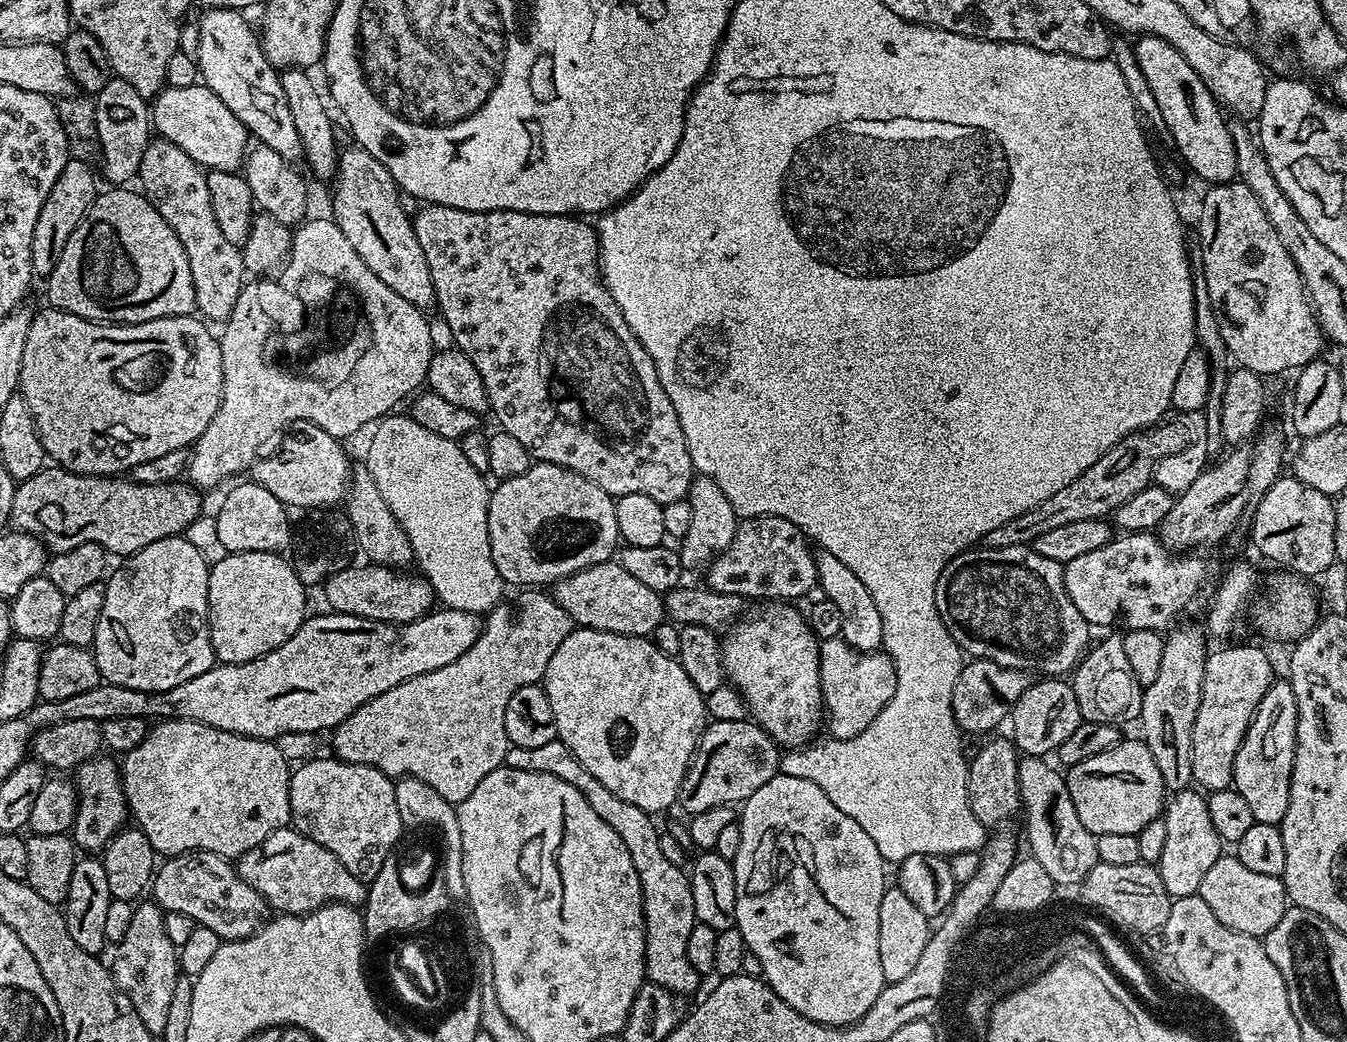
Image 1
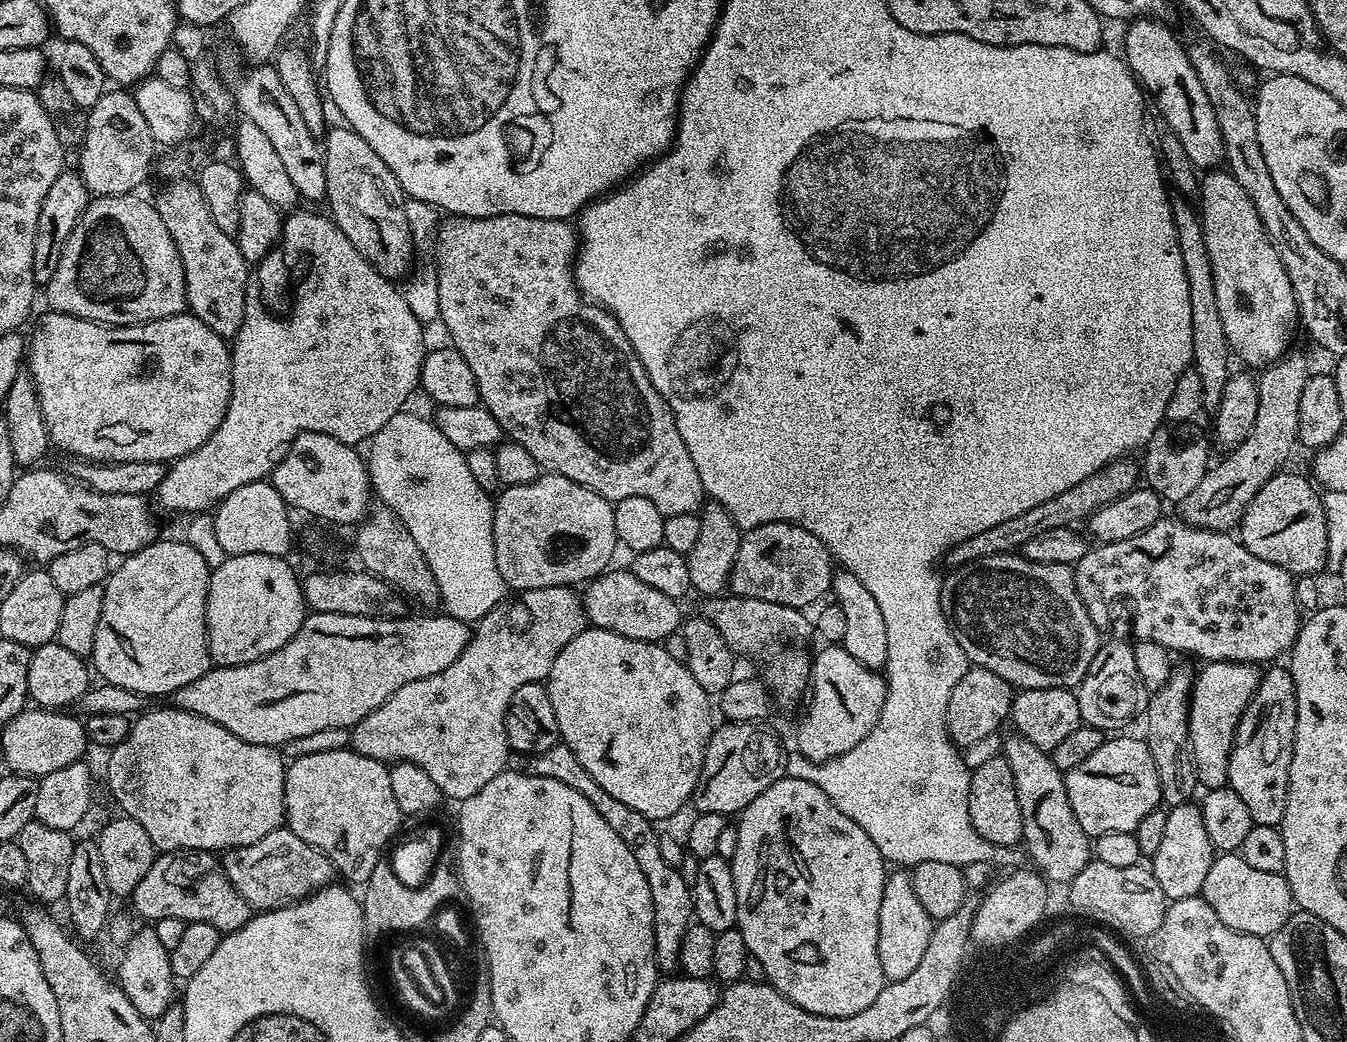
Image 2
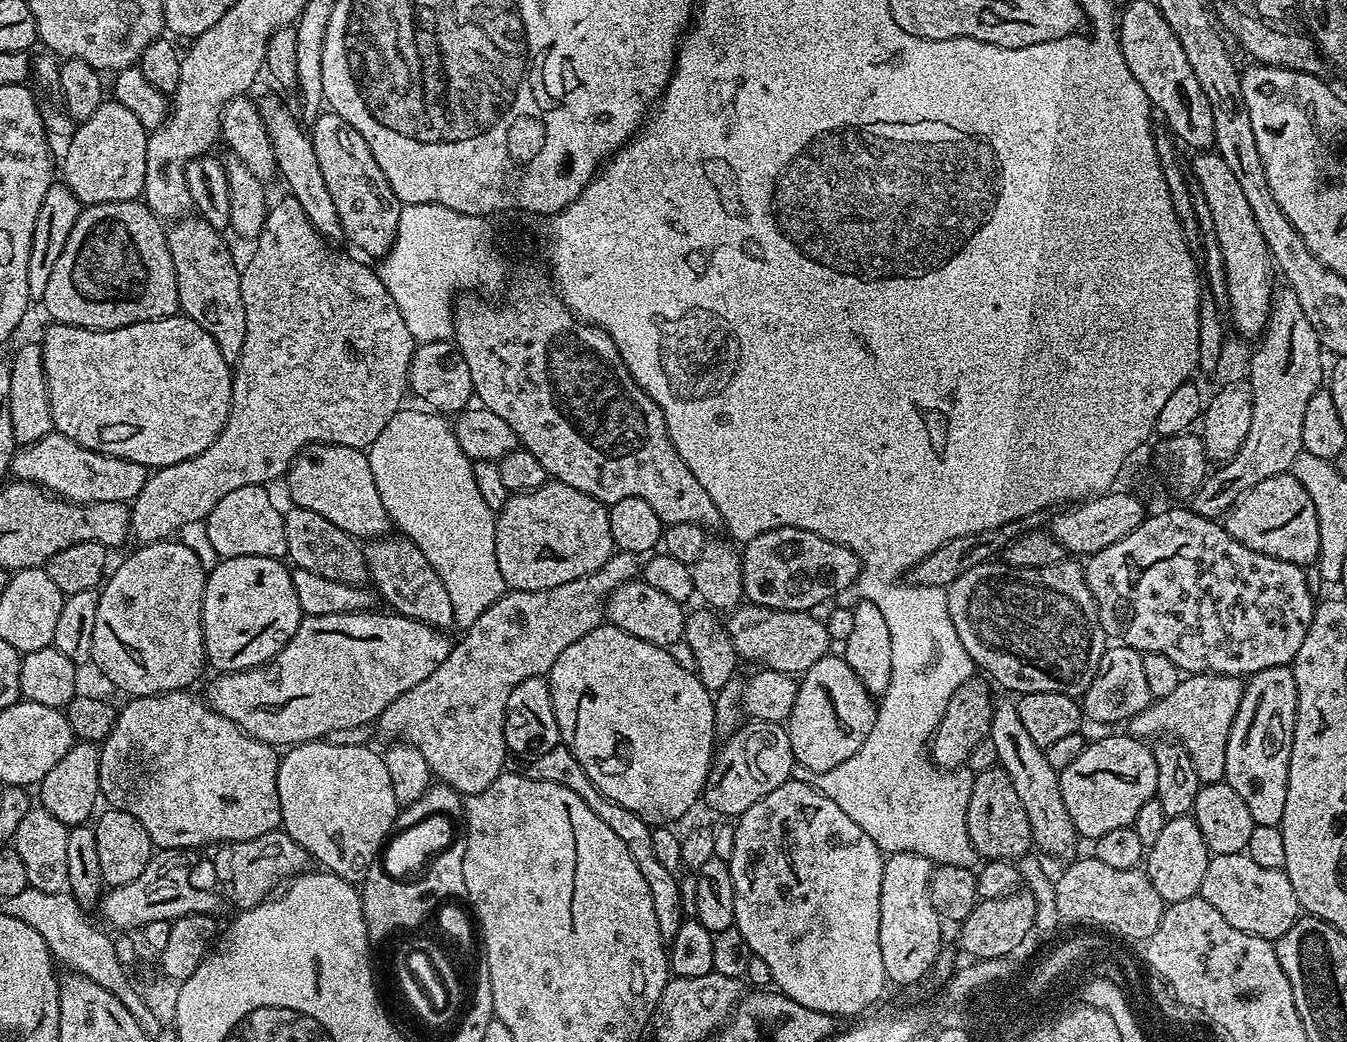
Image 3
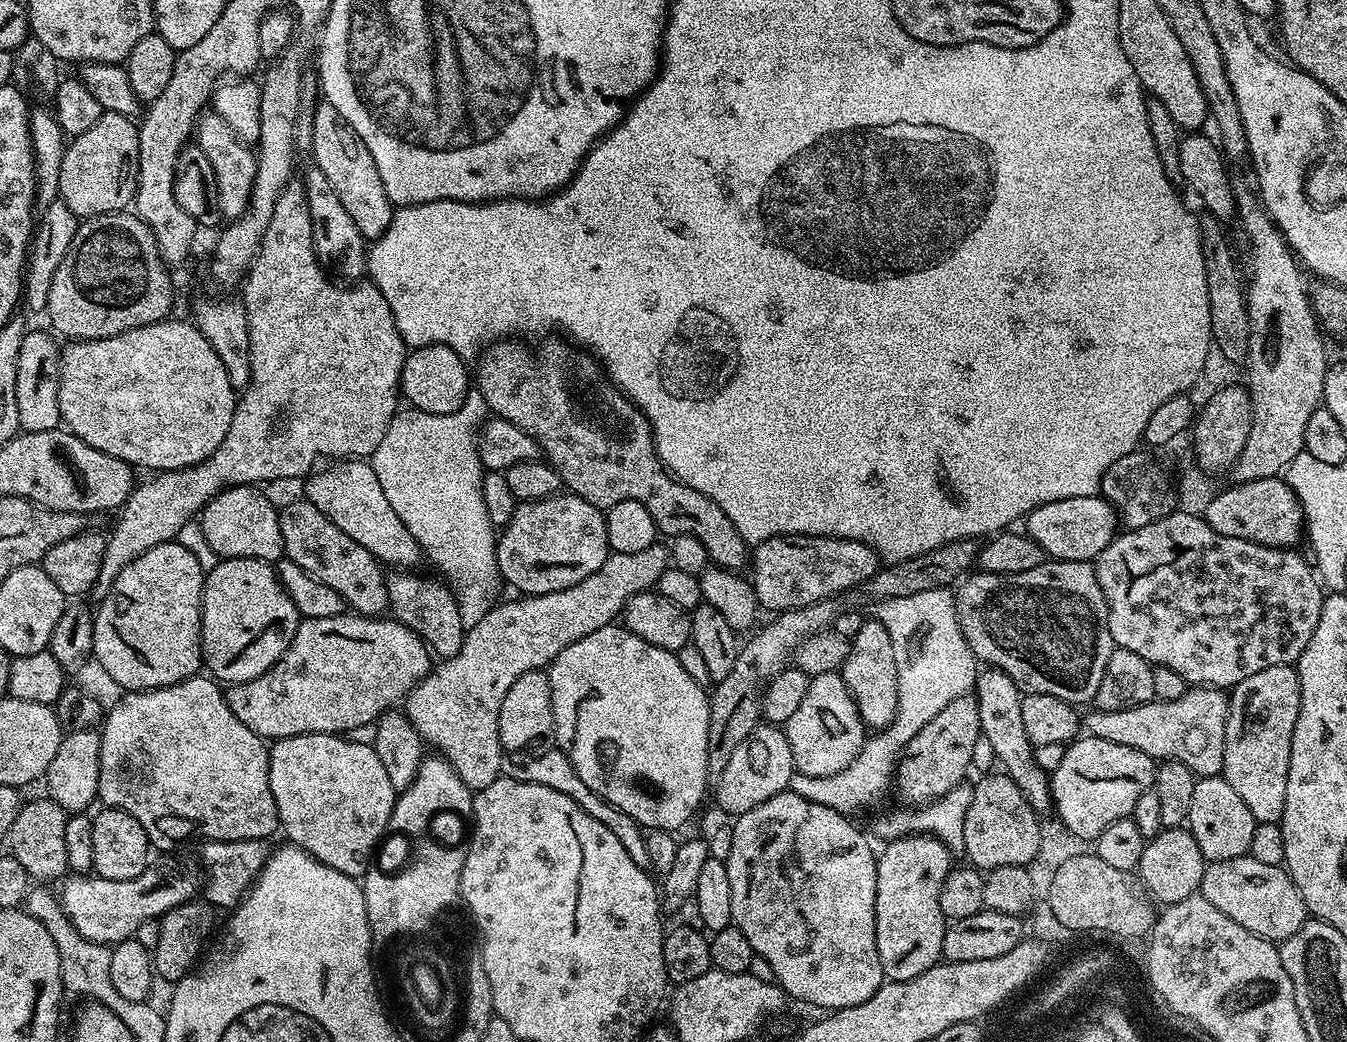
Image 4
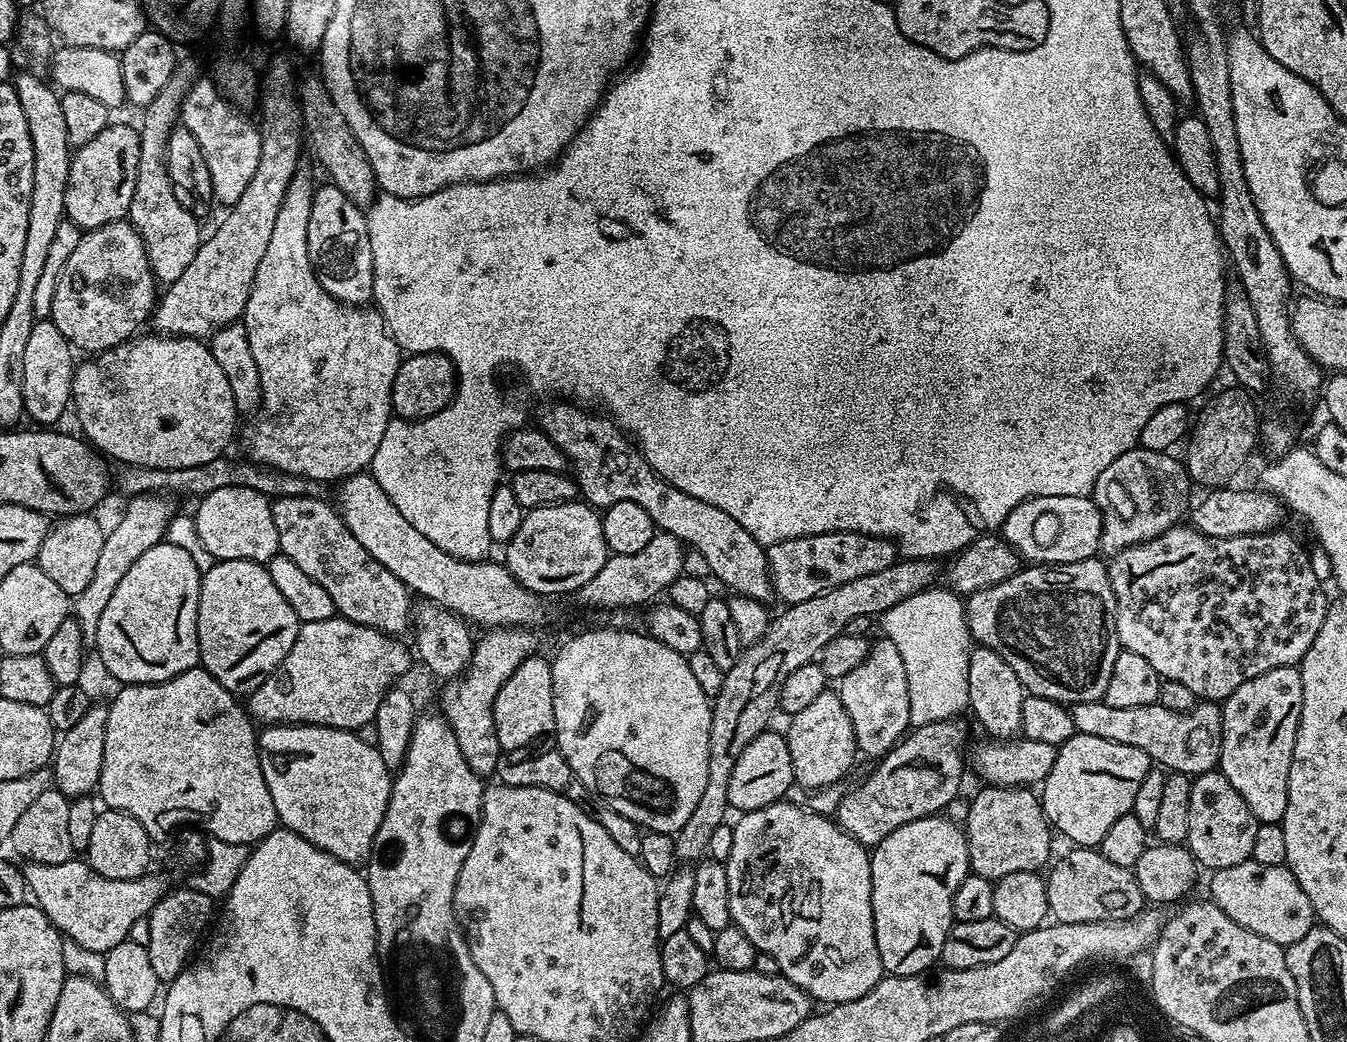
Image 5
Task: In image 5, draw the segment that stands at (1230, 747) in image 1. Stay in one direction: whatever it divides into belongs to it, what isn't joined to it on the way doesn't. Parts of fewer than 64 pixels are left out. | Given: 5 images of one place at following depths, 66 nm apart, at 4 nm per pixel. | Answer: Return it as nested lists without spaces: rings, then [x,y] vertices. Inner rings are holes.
[[[1082,702],[1071,705],[1070,711],[1077,732],[1122,742],[1122,746],[1138,746],[1142,754],[1169,773],[1182,772],[1195,778],[1219,765],[1222,750],[1222,708],[1219,703],[1200,702],[1189,712],[1175,712],[1157,703],[1123,708],[1103,702]]]

